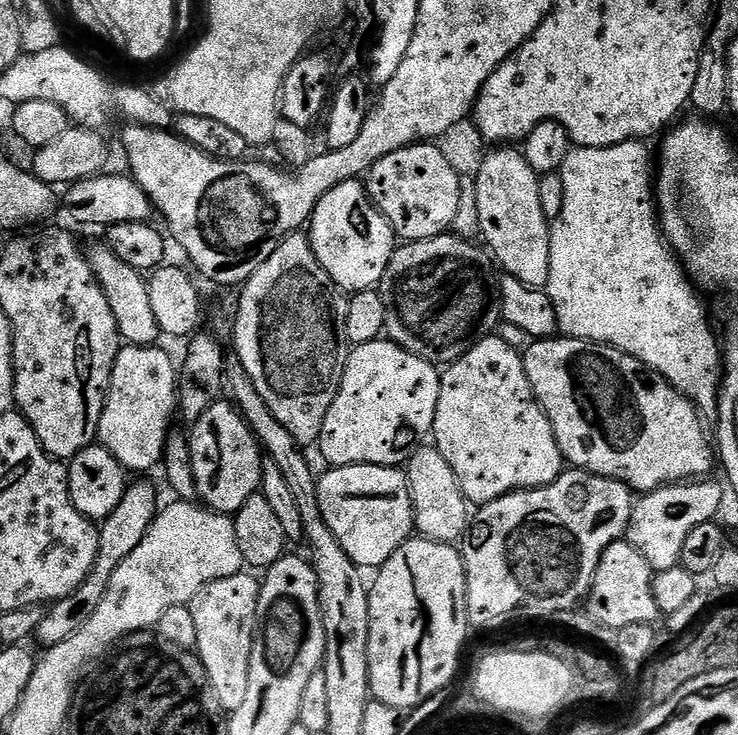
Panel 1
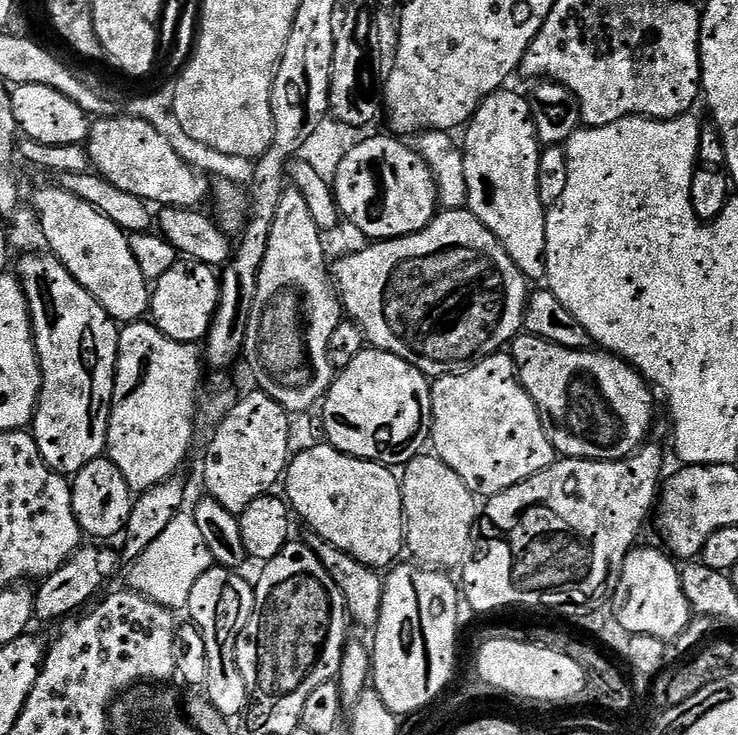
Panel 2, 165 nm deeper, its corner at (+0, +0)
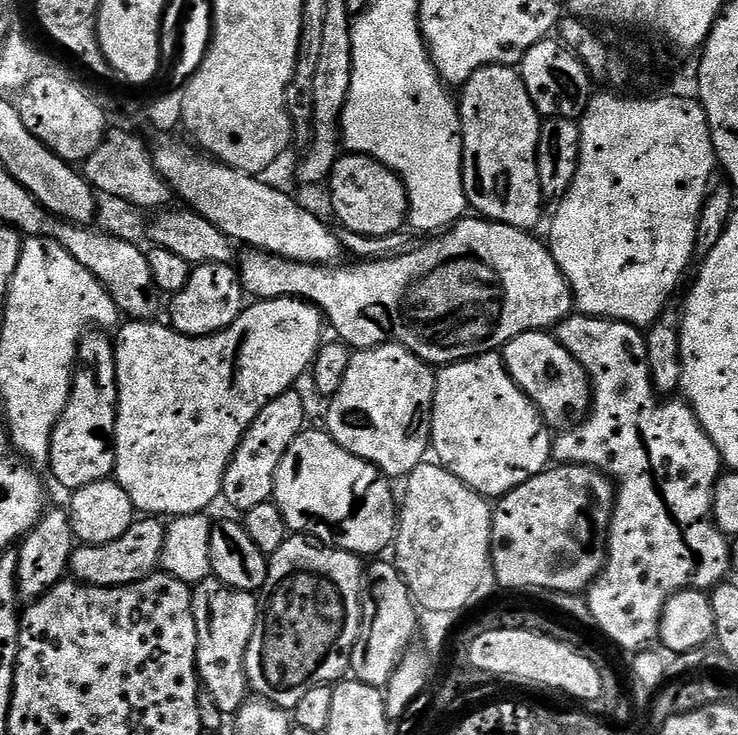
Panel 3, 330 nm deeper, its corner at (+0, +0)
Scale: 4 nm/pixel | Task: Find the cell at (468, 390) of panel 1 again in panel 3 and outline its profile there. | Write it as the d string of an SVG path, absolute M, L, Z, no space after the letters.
M499 351L487 352L481 356L475 356L469 360L459 360L456 364L449 364L441 367L436 372L436 389L434 390L434 402L432 403L432 439L430 441L431 451L436 452L435 459L443 464L450 474L454 474L466 486L470 486L477 494L485 498L499 498L505 496L510 490L522 486L522 482L530 482L545 468L549 467L552 460L553 433L550 431L540 412L536 409L532 400L522 391L518 385L512 381L512 376L508 369L504 367L504 358Z

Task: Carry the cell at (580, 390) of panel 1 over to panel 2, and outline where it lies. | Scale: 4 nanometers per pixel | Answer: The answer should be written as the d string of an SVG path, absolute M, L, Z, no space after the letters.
M521 334L512 341L510 355L516 363L520 384L536 403L542 426L561 457L574 460L623 460L649 439L652 415L656 412L656 404L652 401L653 389L631 364L619 356L604 350L563 348L527 334Z

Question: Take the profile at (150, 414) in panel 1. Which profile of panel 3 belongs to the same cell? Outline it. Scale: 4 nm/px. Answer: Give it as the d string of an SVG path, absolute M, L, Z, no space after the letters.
M294 296L274 298L273 300L256 300L249 303L229 328L215 332L213 336L184 336L167 323L158 324L152 320L129 319L119 325L114 336L116 349L116 471L114 479L117 484L130 494L130 502L136 507L137 513L147 514L152 518L175 518L189 516L195 512L207 513L208 507L215 500L221 499L224 491L224 475L230 466L230 458L234 458L234 450L242 442L246 430L262 414L262 410L270 402L274 402L284 392L293 387L292 384L300 375L307 373L316 361L316 355L325 339L326 321L315 304L306 300L297 300Z

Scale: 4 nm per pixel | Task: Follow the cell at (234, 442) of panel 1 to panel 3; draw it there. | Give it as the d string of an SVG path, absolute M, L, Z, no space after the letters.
M296 390L284 392L264 407L262 414L258 414L246 430L238 450L234 450L234 458L230 458L230 466L224 475L223 503L237 508L240 514L254 510L254 506L269 503L276 490L278 466L286 450L290 450L290 442L294 442L294 438L298 438L305 428L304 400Z

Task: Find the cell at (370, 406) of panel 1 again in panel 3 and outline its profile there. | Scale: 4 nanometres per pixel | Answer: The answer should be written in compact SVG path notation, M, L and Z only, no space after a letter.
M389 342L353 351L338 394L327 401L326 430L350 454L370 462L389 478L407 477L425 463L432 439L436 372L403 344Z

